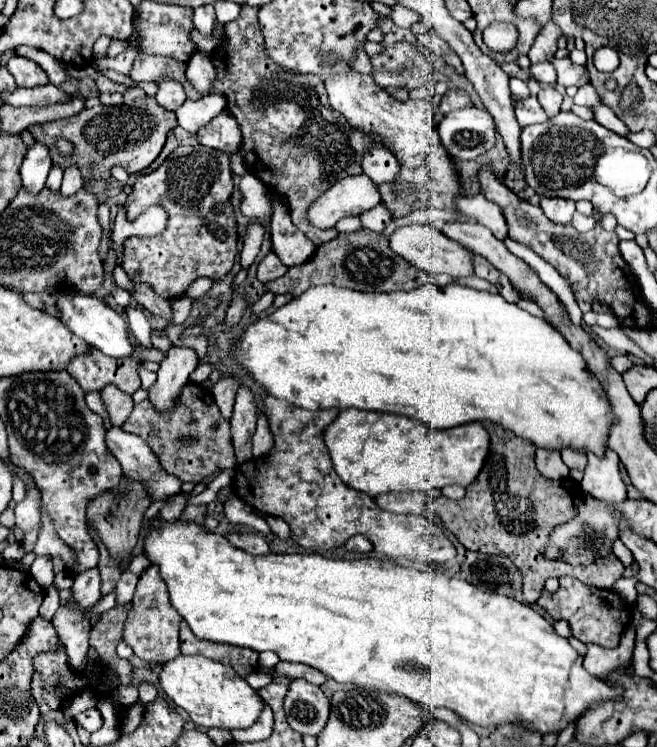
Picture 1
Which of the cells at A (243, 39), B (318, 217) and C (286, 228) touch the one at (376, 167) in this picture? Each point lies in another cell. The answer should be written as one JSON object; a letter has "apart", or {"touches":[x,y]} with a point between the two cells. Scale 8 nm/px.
{"A":{"touches":[364,152]},"B":{"touches":[370,178]},"C":"apart"}

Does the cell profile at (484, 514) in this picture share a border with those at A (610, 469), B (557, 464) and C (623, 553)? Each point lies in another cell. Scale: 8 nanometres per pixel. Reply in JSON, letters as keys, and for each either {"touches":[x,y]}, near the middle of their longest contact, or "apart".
{"A":{"touches":[580,486]},"B":{"touches":[543,475]},"C":{"touches":[619,559]}}

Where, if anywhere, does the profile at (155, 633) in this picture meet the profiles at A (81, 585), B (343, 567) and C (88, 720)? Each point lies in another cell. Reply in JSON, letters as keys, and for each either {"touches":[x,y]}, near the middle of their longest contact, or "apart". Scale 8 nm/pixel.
{"A":"apart","B":{"touches":[167,591]},"C":"apart"}

